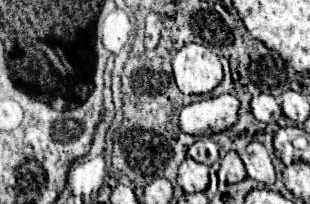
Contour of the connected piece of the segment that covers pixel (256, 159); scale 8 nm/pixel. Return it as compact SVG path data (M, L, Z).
M258 141L250 143L246 149L240 151L240 157L246 165L246 171L248 171L248 177L264 183L264 185L272 185L274 183L274 165L272 165L272 159L266 151L266 147Z

